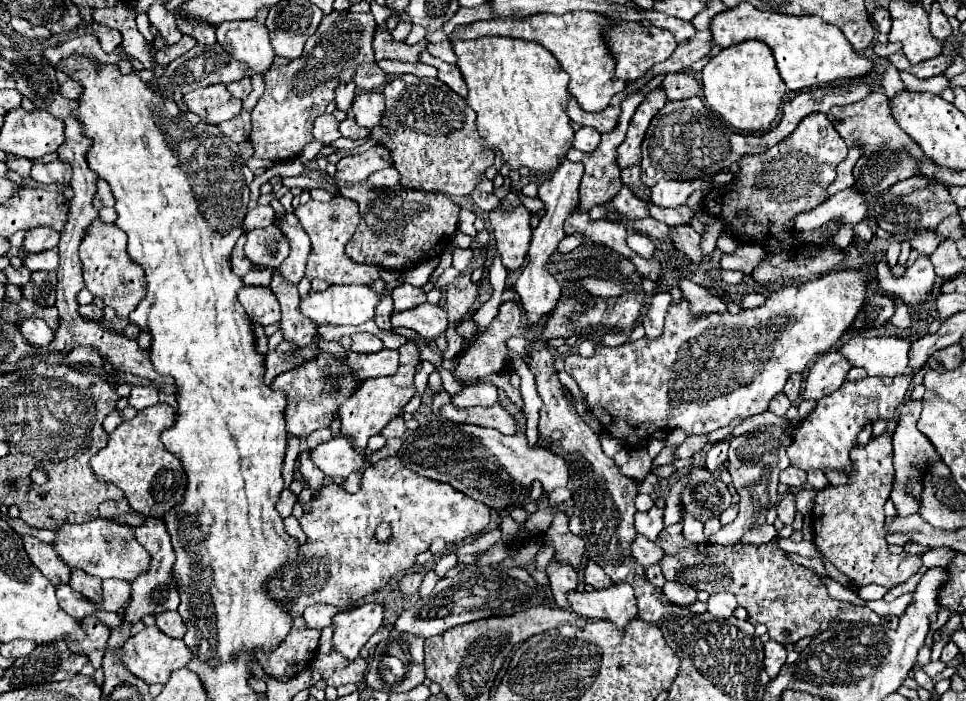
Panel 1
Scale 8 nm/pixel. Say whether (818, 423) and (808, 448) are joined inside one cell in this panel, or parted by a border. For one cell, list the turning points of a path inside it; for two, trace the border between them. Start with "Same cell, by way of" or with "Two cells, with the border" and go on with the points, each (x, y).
Same cell, by way of (812, 436)

